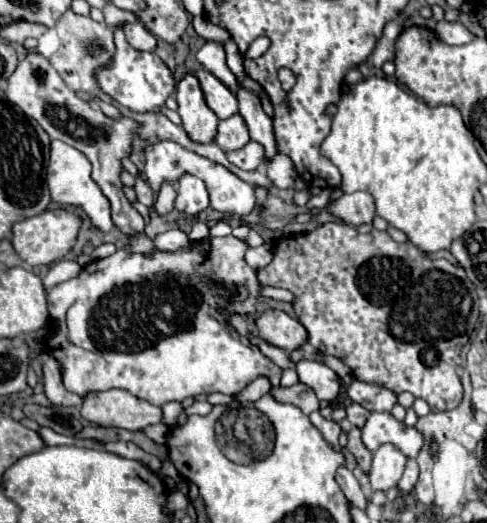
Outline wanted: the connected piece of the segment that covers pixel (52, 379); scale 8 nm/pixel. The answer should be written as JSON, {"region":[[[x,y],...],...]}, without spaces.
{"region":[[[40,354],[40,362],[44,368],[44,392],[46,398],[52,404],[60,406],[80,406],[82,398],[78,394],[72,394],[64,388],[62,376],[60,376],[60,362],[52,354]]]}

